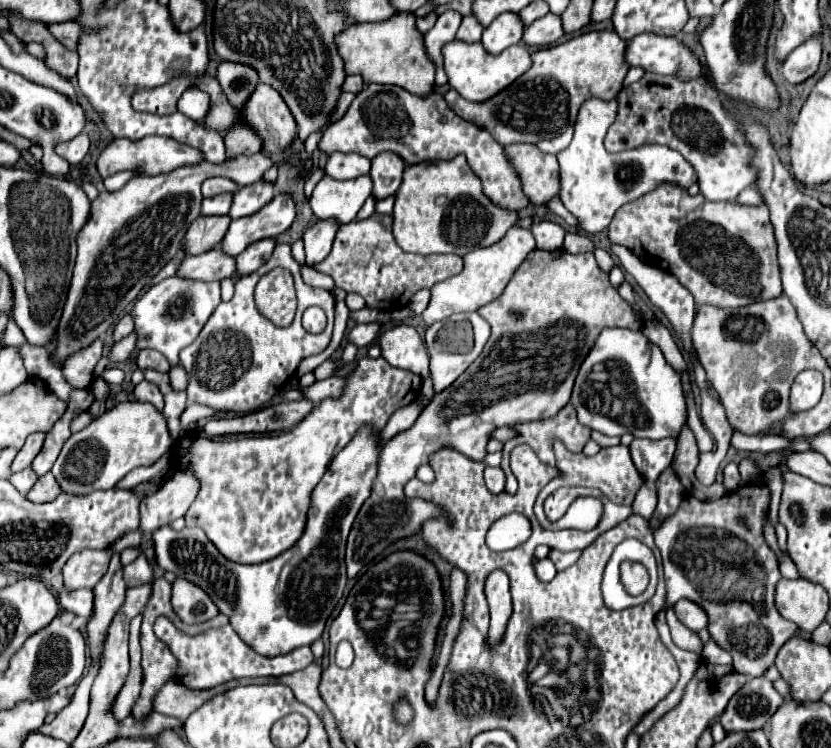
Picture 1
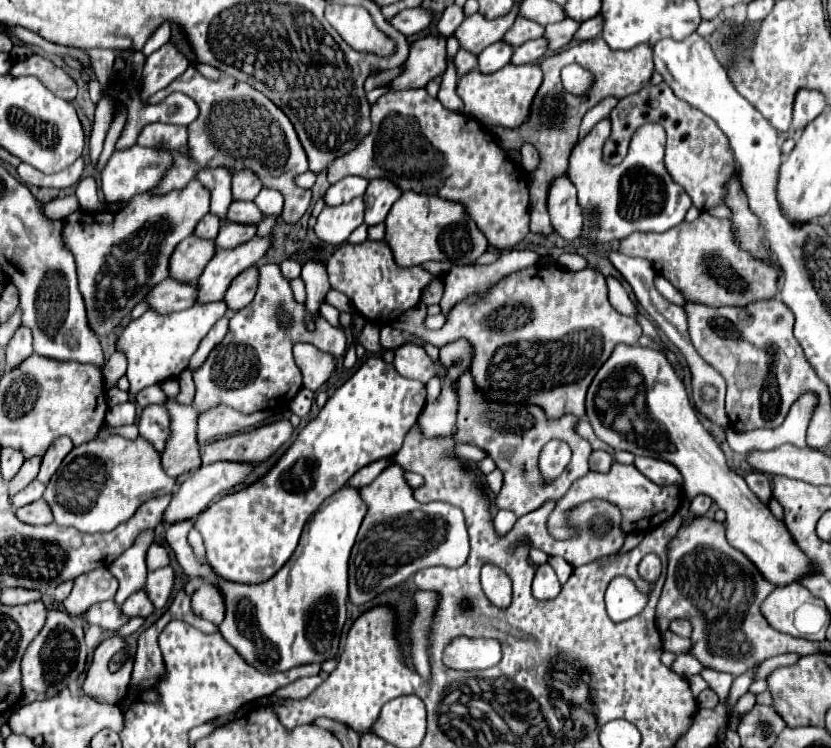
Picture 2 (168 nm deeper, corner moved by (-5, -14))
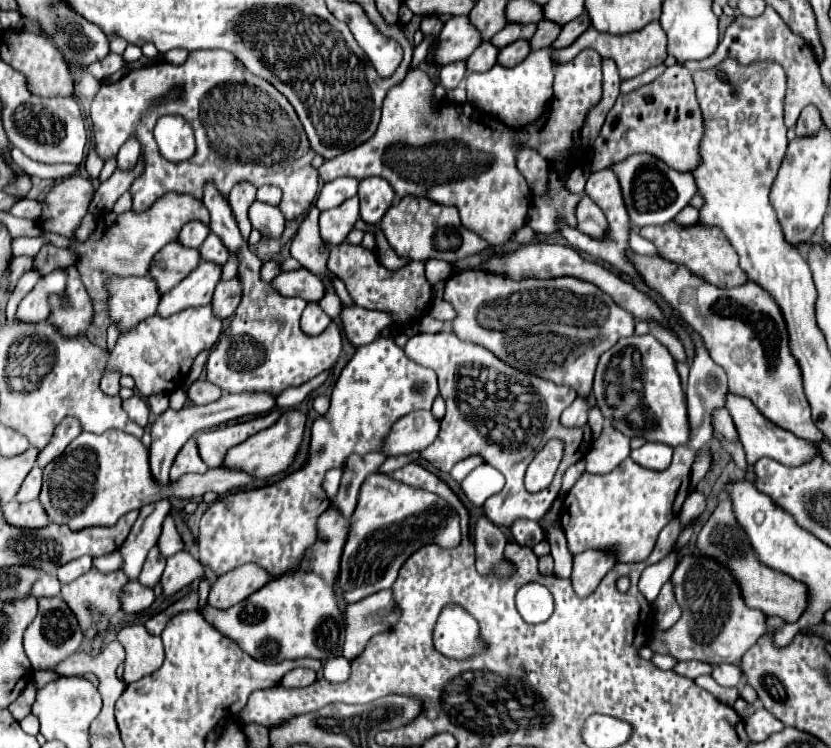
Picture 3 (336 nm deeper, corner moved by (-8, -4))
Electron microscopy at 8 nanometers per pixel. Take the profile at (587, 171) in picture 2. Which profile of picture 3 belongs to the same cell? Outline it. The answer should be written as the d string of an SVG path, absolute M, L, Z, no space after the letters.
M631 155L621 163L613 165L613 171L619 177L623 199L631 215L633 227L669 223L697 193L695 181L689 173L677 173L675 169L667 167L663 161L659 161L653 155Z

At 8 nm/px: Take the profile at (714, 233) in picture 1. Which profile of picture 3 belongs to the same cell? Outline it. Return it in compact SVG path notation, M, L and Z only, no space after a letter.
M669 221L661 227L643 227L641 237L649 239L655 247L657 253L669 261L687 265L697 277L717 285L717 287L737 287L747 283L749 279L745 277L745 273L739 267L739 257L735 253L735 249L729 245L729 241L723 237L723 233L717 227L705 227L701 223L693 225L693 227L681 227L675 221Z

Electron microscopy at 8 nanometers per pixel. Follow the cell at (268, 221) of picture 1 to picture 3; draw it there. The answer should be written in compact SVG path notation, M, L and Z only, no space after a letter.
M199 263L179 285L165 293L159 301L157 315L171 317L189 307L203 307L211 303L213 289L221 279L221 267L211 263Z

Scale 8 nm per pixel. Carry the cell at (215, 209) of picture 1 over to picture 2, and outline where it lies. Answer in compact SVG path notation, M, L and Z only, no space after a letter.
M204 215L202 217L202 223L198 223L198 227L196 227L196 235L198 237L202 237L202 239L216 239L216 235L218 235L218 231L220 231L220 225L222 225L222 221L218 219L218 215Z

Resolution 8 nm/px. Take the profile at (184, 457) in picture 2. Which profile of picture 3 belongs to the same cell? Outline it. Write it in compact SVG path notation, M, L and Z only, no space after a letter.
M191 437L183 445L183 449L179 451L179 455L175 457L175 463L171 467L171 481L177 481L185 473L205 473L205 471L207 471L207 467L205 467L205 463L201 461L201 457L197 453L195 439Z

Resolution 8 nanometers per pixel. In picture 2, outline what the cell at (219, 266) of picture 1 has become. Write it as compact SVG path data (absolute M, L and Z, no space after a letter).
M164 279L152 289L148 303L158 313L182 311L194 305L194 283L178 283L176 279Z

